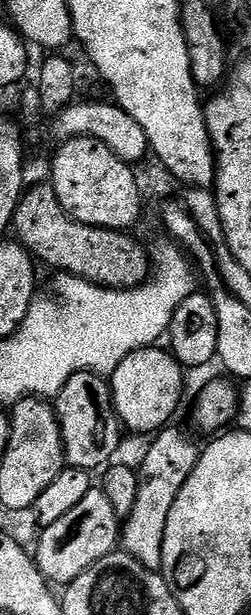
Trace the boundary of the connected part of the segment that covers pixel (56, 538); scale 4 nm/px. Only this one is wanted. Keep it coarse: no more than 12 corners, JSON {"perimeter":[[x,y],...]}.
{"perimeter":[[94,487],[40,529],[34,560],[53,586],[117,552],[122,518]]}

